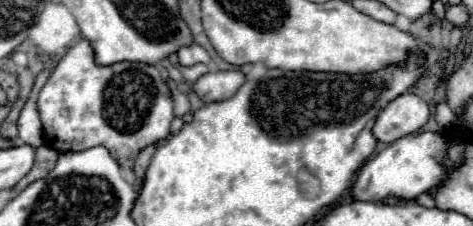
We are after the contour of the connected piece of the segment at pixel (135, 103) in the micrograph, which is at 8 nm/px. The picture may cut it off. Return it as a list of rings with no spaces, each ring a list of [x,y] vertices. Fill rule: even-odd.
[[[79,40],[57,62],[39,94],[37,106],[45,142],[57,152],[81,152],[93,146],[105,146],[121,168],[133,170],[137,154],[169,134],[175,114],[167,90],[157,66],[133,62],[97,66],[93,62],[91,44]],[[121,102],[125,104],[123,112]]]

